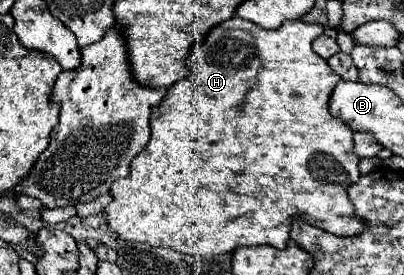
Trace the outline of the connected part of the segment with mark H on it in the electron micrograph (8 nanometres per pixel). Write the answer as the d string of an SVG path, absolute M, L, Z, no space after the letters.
M231 17L229 21L223 21L221 25L211 29L207 39L193 49L193 57L195 57L193 73L187 79L175 83L169 89L169 95L161 101L161 105L151 113L151 139L145 145L145 149L133 157L129 175L113 183L111 187L113 201L105 209L109 217L107 219L109 227L125 241L139 241L151 247L169 247L177 253L185 253L191 257L213 257L213 255L233 253L237 247L243 247L243 245L247 247L271 245L275 249L285 249L289 241L289 231L293 225L287 221L299 219L299 217L305 217L309 221L321 221L315 225L337 237L359 235L365 229L365 223L355 213L355 207L347 195L347 189L359 181L359 169L357 169L359 157L353 151L353 129L329 113L329 97L335 85L341 81L341 77L327 65L325 59L315 55L311 49L313 39L319 37L321 33L323 33L321 25L309 25L299 19L283 23L279 29L265 31L263 27L257 27L255 23L249 23L247 19Z

